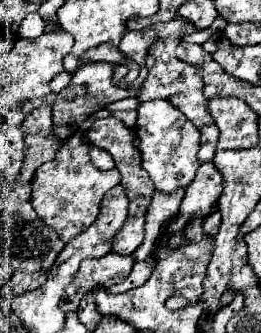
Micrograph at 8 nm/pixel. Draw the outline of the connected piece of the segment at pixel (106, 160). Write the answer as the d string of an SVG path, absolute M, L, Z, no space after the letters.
M91 146L89 156L91 156L91 162L93 162L99 170L111 170L111 168L115 168L113 156L111 156L107 150L101 150L101 148L97 148L97 146Z

